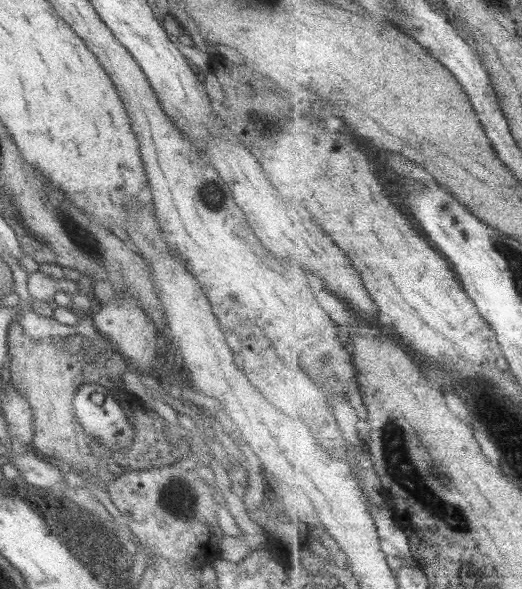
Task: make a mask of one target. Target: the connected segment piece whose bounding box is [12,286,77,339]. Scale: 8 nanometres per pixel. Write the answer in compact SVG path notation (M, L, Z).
M21 286L23 294L19 294L19 303L17 305L19 312L15 314L12 320L15 320L21 328L23 334L31 338L49 339L55 335L65 337L69 334L77 333L75 325L65 325L59 323L52 317L41 316L30 308L28 291L25 286Z

